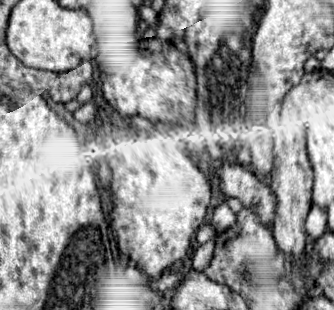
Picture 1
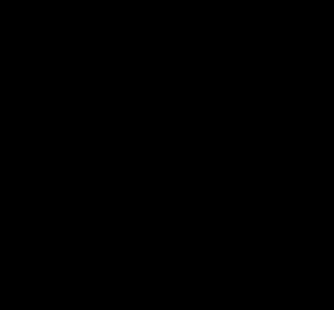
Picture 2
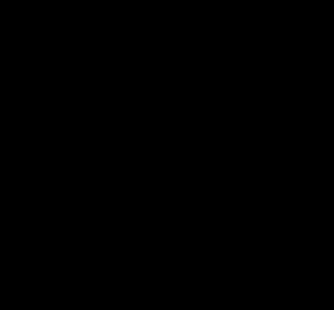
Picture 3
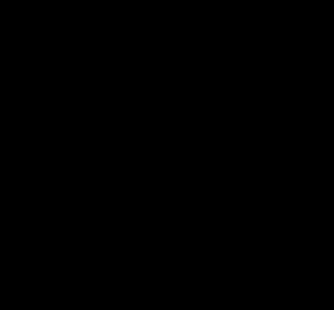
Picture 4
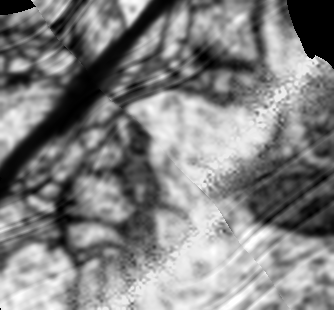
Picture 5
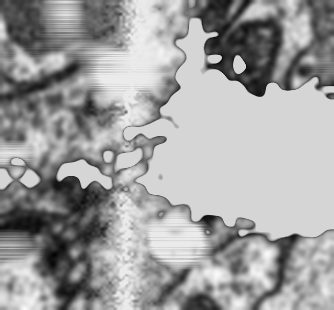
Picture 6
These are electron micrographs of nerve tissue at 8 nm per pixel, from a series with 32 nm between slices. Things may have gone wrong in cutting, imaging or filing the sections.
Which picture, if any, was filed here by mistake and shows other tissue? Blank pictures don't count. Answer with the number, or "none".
6

